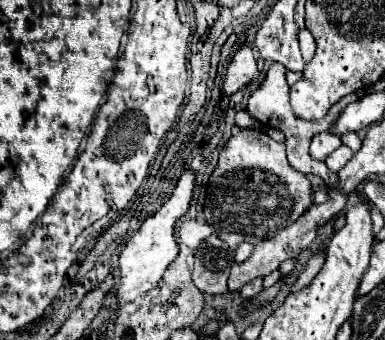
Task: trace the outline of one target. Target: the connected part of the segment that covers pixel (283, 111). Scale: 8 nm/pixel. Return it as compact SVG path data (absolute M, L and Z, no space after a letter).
M274 62L274 64L270 66L268 74L266 74L266 80L260 84L258 90L252 92L246 110L248 110L258 122L262 122L262 124L266 124L266 126L272 126L272 128L278 128L278 130L284 132L284 136L286 136L288 162L292 164L294 170L298 170L298 172L302 172L302 174L316 174L316 176L320 176L326 184L334 184L334 182L336 182L336 172L332 172L332 170L326 166L326 162L316 162L316 160L310 156L308 148L310 148L310 142L312 142L312 138L314 138L316 134L320 134L320 132L330 132L330 130L332 130L334 122L338 120L336 116L340 116L340 112L342 112L350 102L354 102L354 100L356 100L356 94L344 96L340 102L336 102L336 104L330 108L330 112L326 114L324 120L318 120L318 122L302 120L302 118L298 118L298 116L292 112L292 106L290 106L288 84L286 84L286 68L284 68L282 64L276 64L276 62Z

